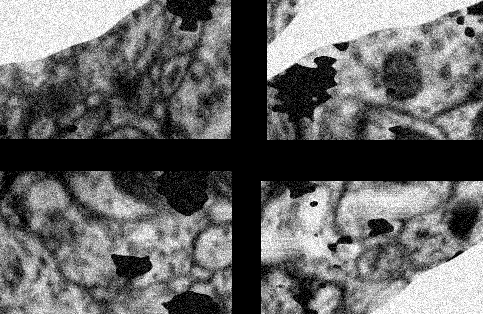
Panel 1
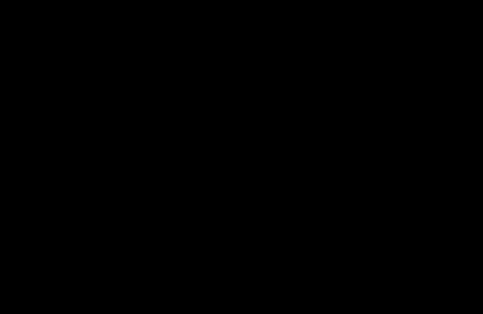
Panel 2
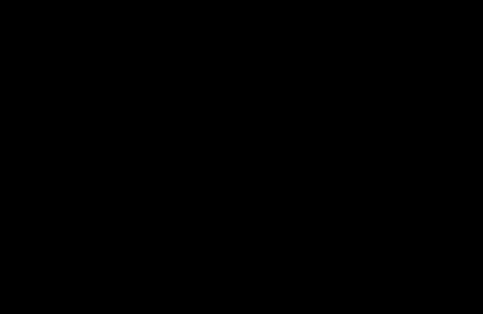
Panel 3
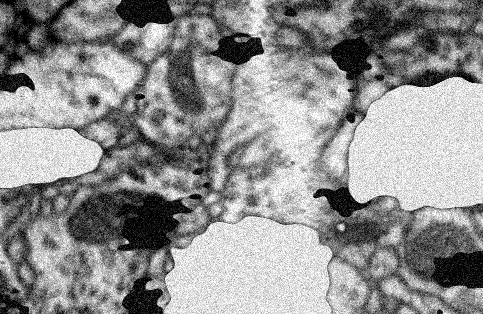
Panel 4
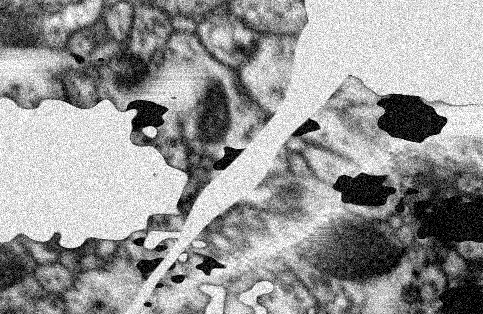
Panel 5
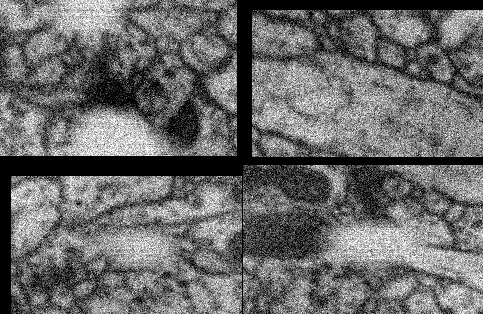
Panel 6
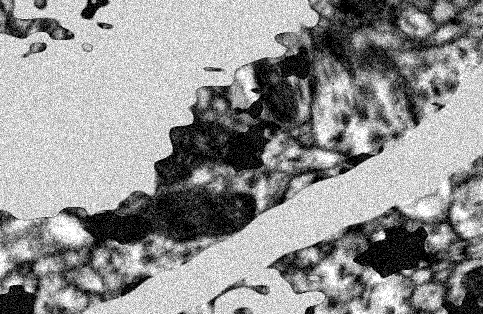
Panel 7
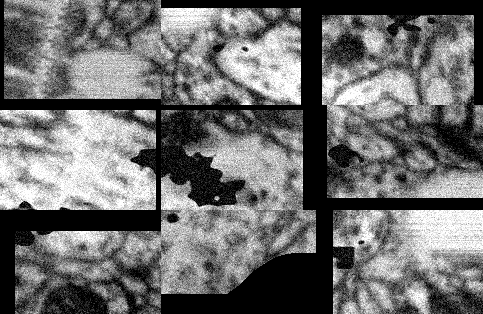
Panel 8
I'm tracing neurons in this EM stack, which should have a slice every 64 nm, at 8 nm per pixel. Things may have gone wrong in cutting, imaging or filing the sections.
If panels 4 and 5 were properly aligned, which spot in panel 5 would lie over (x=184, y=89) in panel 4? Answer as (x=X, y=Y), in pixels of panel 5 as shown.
(x=219, y=110)

